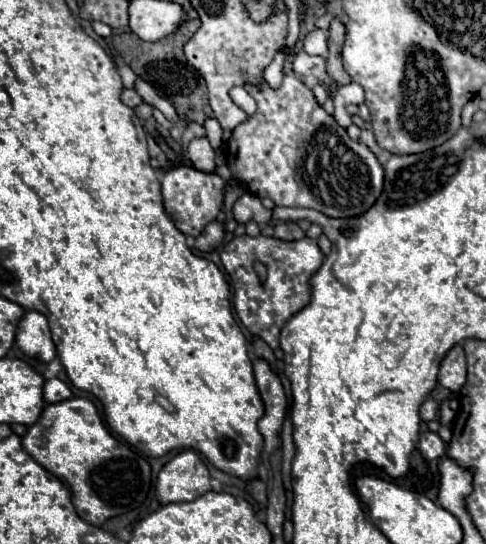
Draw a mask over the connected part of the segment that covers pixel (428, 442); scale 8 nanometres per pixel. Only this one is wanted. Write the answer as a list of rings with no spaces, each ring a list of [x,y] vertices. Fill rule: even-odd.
[[[425,431],[421,433],[421,439],[419,439],[419,451],[423,453],[425,459],[441,459],[447,451],[447,445],[437,433]]]

